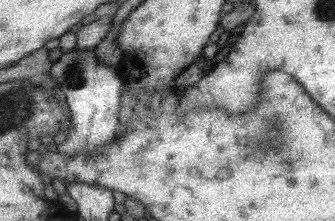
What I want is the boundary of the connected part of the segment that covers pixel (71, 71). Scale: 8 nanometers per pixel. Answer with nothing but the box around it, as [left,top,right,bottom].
[49,47,125,155]

